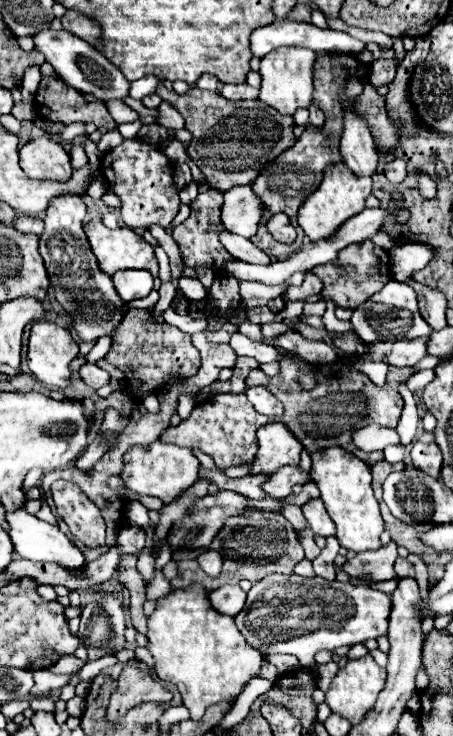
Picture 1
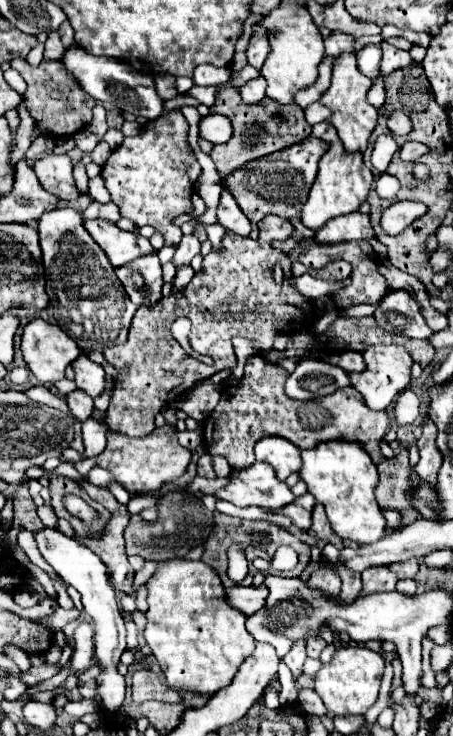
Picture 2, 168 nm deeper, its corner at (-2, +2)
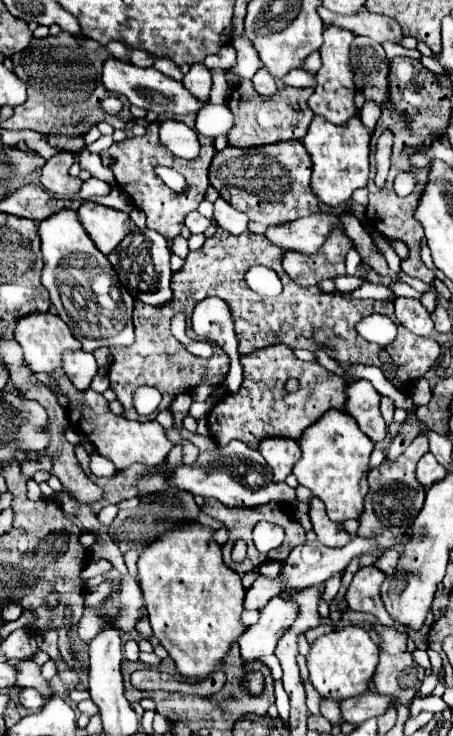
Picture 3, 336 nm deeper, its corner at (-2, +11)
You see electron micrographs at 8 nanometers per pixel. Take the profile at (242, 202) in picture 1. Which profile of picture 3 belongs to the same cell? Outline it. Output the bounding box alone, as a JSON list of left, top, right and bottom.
[214,197,248,235]

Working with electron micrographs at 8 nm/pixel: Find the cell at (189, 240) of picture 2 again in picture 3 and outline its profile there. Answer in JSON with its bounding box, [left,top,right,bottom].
[186,211,212,233]

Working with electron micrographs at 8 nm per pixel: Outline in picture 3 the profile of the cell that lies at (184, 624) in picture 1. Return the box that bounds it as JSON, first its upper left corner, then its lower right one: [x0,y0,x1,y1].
[138,523,244,679]

